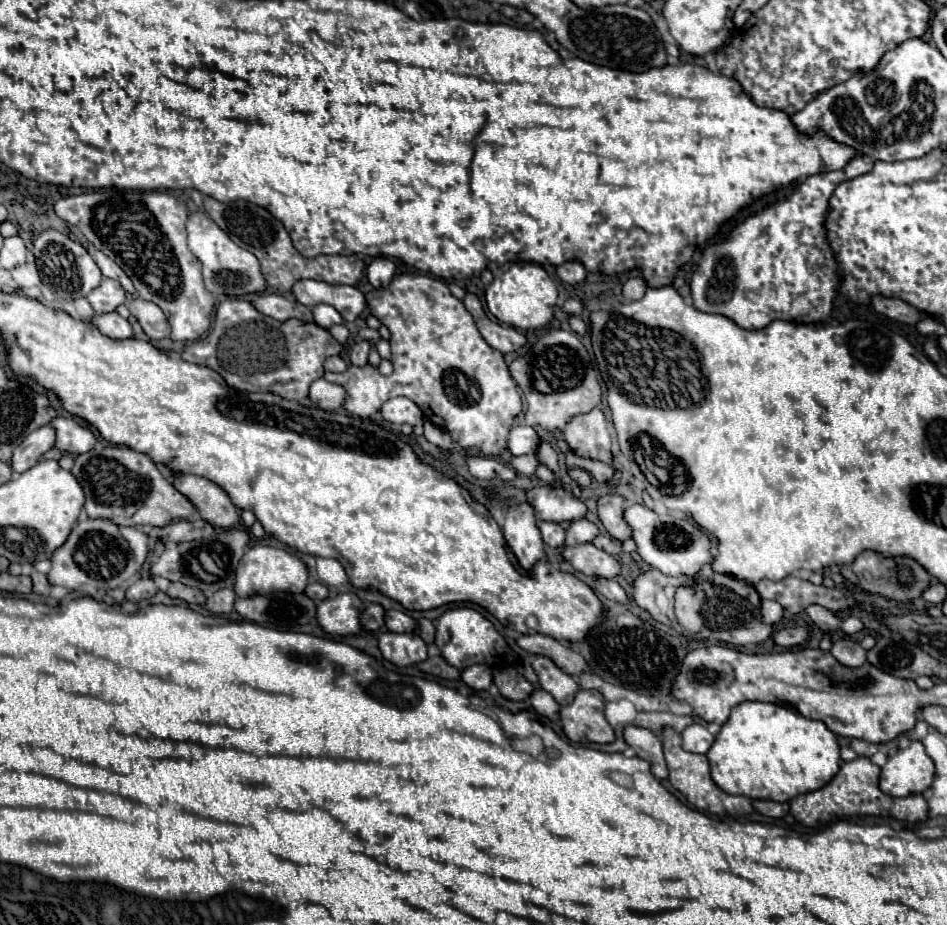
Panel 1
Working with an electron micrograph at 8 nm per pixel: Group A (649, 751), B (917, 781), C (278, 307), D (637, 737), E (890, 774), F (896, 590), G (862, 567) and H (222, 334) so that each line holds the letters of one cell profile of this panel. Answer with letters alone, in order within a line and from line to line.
A D
B E
C
F G
H

